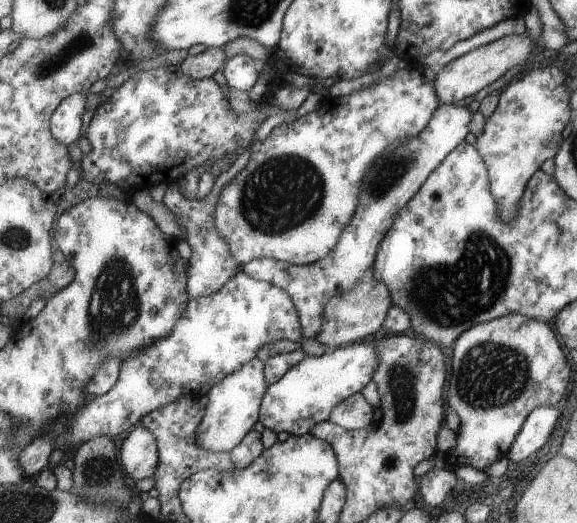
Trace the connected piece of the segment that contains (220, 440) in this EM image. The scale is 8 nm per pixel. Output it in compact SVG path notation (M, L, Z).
M255 358L241 365L239 370L226 376L219 384L214 384L202 395L206 402L206 413L199 425L196 444L208 453L228 453L242 444L245 435L254 428L259 420L262 398L270 385L264 373L265 363Z

